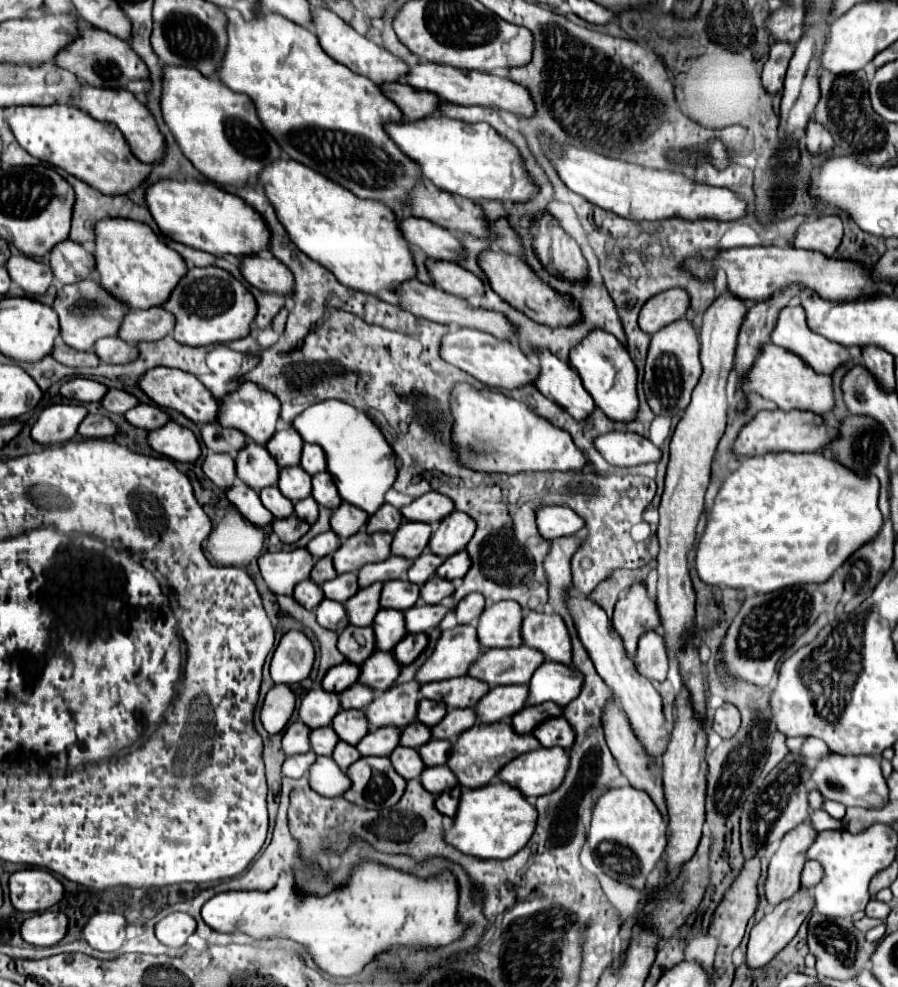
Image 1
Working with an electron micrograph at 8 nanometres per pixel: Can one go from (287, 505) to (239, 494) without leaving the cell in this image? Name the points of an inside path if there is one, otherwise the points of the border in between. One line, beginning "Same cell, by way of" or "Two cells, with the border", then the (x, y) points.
Two cells, with the border (259, 493), (261, 502), (263, 502), (265, 508), (269, 510), (269, 512), (274, 516), (274, 518)

